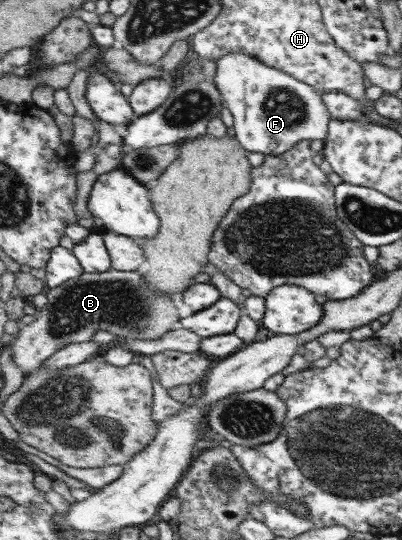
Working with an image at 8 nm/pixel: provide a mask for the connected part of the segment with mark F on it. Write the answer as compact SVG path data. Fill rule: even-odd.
M231 52L218 61L215 84L223 94L225 107L233 116L233 130L237 139L247 151L260 152L263 155L280 156L304 140L322 140L329 135L329 124L332 119L326 106L323 93L273 65L264 64L257 56L246 52Z

